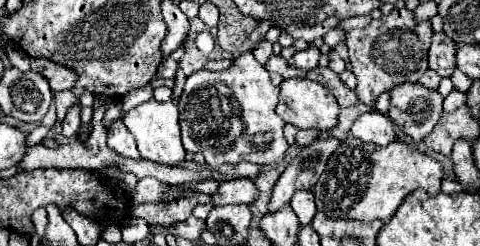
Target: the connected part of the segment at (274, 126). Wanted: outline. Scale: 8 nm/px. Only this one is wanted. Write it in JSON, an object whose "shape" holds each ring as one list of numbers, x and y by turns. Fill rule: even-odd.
{"shape":[[242,52,230,68,222,72,208,72,200,70,186,78,182,96,178,100,180,110,180,130,182,130,182,144,188,152,196,154,202,152,208,166,222,166,222,164,240,164,240,162,254,162,254,164,276,164,284,158,288,144,284,140,284,120,274,112,278,102,280,88,270,82,270,74,264,66,260,66,252,52]]}

